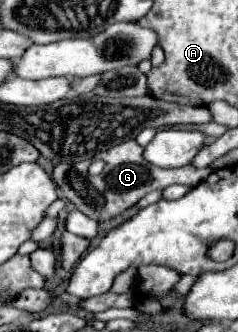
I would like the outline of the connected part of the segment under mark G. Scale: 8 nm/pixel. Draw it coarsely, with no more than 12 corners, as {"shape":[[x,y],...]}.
{"shape":[[134,139],[90,161],[58,163],[64,199],[94,221],[173,184],[196,187],[212,172],[146,163]]}

